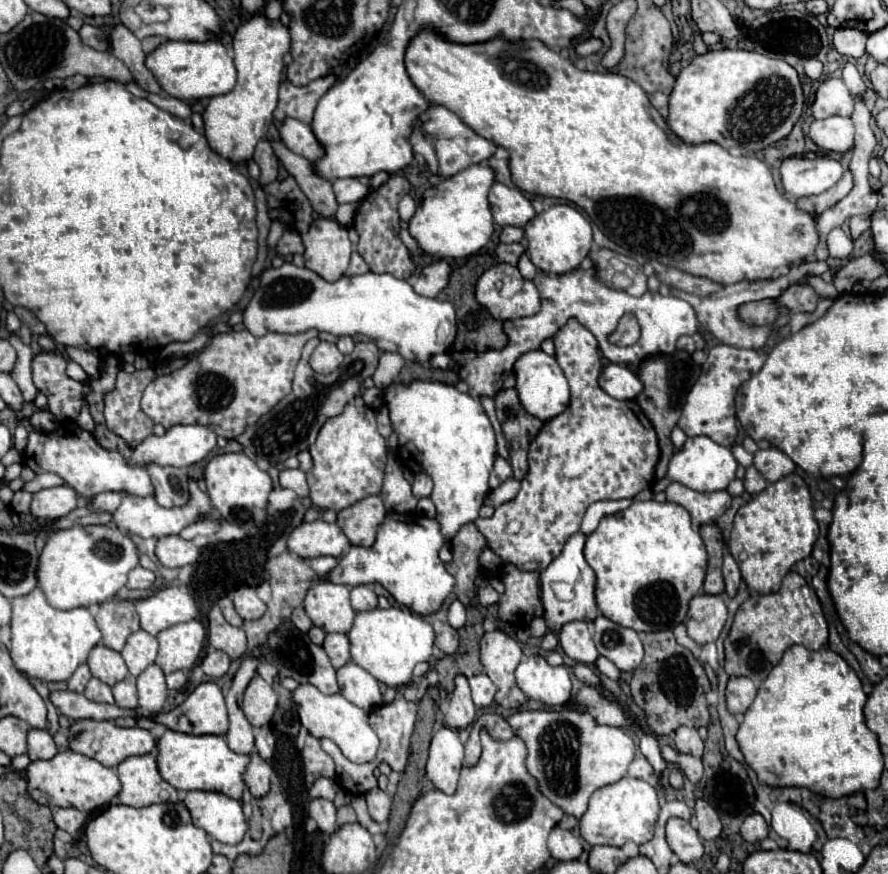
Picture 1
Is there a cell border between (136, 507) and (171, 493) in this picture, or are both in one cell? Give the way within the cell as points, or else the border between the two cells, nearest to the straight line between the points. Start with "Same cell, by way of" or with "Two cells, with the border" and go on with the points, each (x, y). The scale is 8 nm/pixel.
Two cells, with the border (154, 497), (156, 499), (156, 502), (161, 507), (175, 508), (185, 506), (190, 501), (190, 492)

